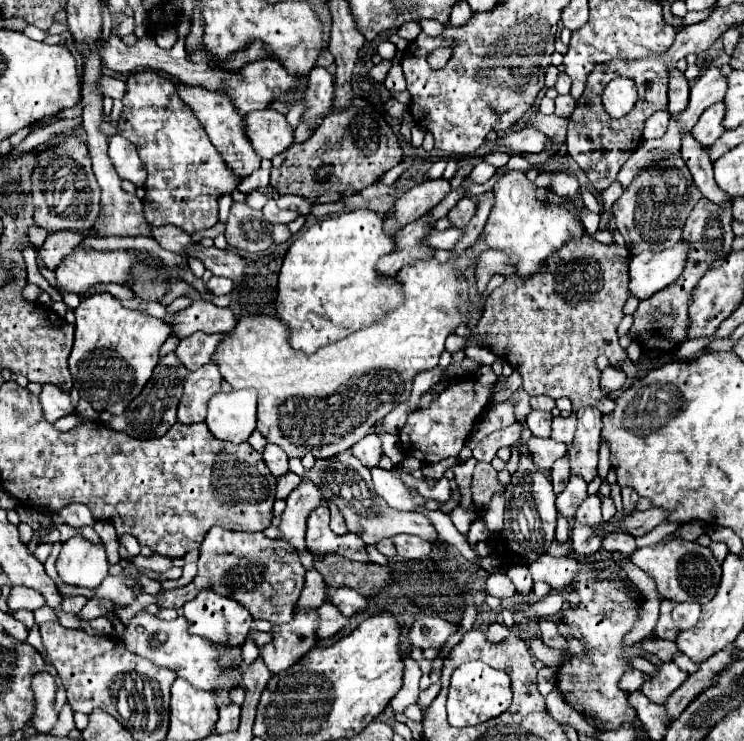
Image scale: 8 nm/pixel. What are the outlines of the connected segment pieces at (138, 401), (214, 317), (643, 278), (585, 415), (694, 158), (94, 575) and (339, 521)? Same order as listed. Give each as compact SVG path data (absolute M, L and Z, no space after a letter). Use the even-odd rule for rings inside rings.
M168 353L160 359L160 363L156 365L150 381L146 383L146 387L142 389L142 393L126 407L126 411L118 417L102 413L102 421L114 429L114 431L122 431L126 435L132 435L134 439L152 439L152 437L162 437L174 423L176 423L176 409L182 397L182 387L184 387L184 379L190 371L178 361L176 353Z
M192 301L190 307L178 311L176 315L166 317L172 325L172 333L176 333L180 339L196 333L230 333L236 327L236 315L230 307L216 307L208 301Z
M676 241L664 253L638 253L630 259L630 293L638 299L648 299L656 291L674 283L686 267L690 243Z
M584 407L576 411L578 427L574 443L568 445L570 471L584 477L590 483L596 477L598 467L598 447L602 431L602 413L596 407Z
M692 131L684 133L682 135L682 149L680 149L680 155L686 163L686 167L690 169L692 177L694 177L694 183L696 187L700 189L700 193L718 203L718 205L726 205L726 193L722 193L722 189L718 189L716 181L714 181L714 173L712 173L712 161L708 157L708 149L698 145L698 141L694 141L694 135Z
M80 535L68 539L62 545L62 551L60 551L60 569L58 569L58 575L68 585L80 585L80 587L94 589L108 575L108 557L106 557L104 545L102 543L92 543L90 539L80 537Z
M328 503L328 507L330 507L330 513L332 513L330 529L332 529L334 533L338 533L338 535L344 535L348 529L346 529L346 525L344 525L344 519L342 519L342 515L338 513L338 509L336 509L334 505L330 505L330 503Z

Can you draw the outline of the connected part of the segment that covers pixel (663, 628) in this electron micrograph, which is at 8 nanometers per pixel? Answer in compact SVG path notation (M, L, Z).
M662 601L662 605L660 605L660 619L654 629L656 637L660 637L660 639L676 639L676 635L678 635L678 629L674 627L674 621L670 617L672 607L674 607L674 601Z

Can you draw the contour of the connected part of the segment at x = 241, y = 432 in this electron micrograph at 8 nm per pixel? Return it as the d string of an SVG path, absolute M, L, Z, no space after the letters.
M256 389L222 393L218 391L208 401L206 425L218 439L242 443L256 429Z

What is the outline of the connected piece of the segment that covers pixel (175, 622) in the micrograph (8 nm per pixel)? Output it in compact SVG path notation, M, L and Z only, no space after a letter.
M138 611L130 619L130 623L126 625L126 631L120 635L120 641L124 643L124 647L130 653L146 657L146 659L154 661L156 665L174 671L178 677L190 681L190 685L194 685L198 689L212 691L216 687L226 687L226 685L236 683L240 679L240 675L242 675L240 669L222 671L218 667L218 663L216 663L218 653L214 651L210 641L188 633L186 617L176 617L172 621L162 621L156 615L150 615L146 611Z

